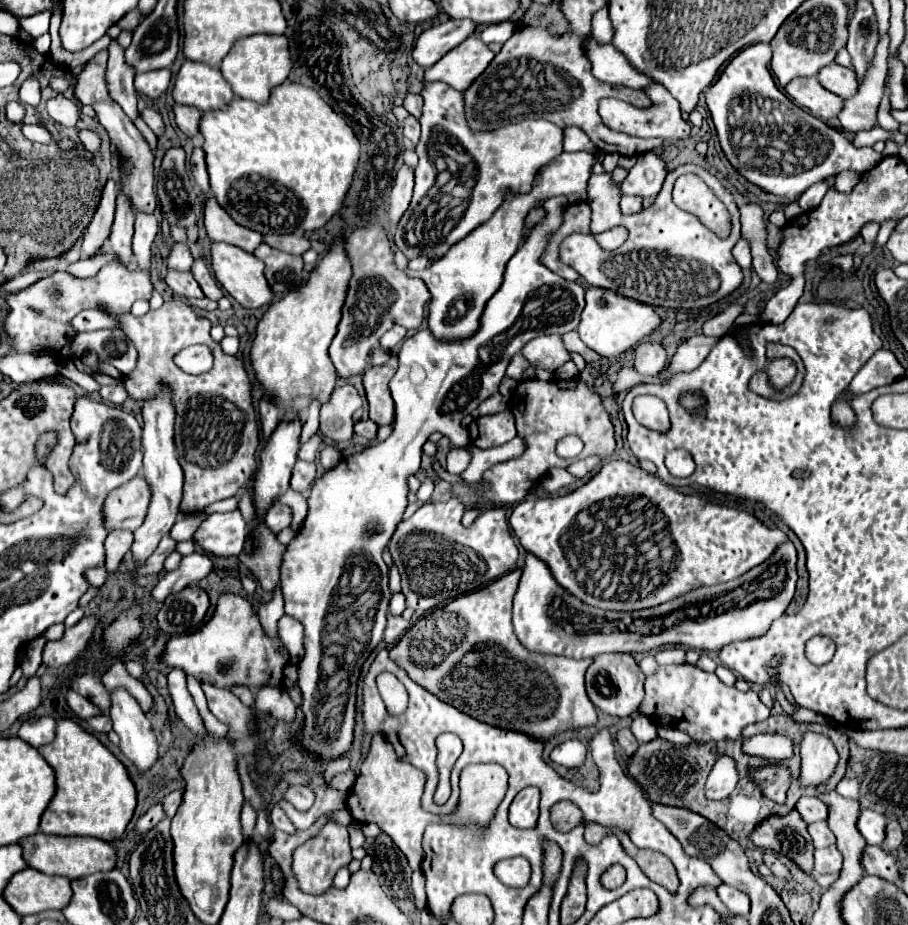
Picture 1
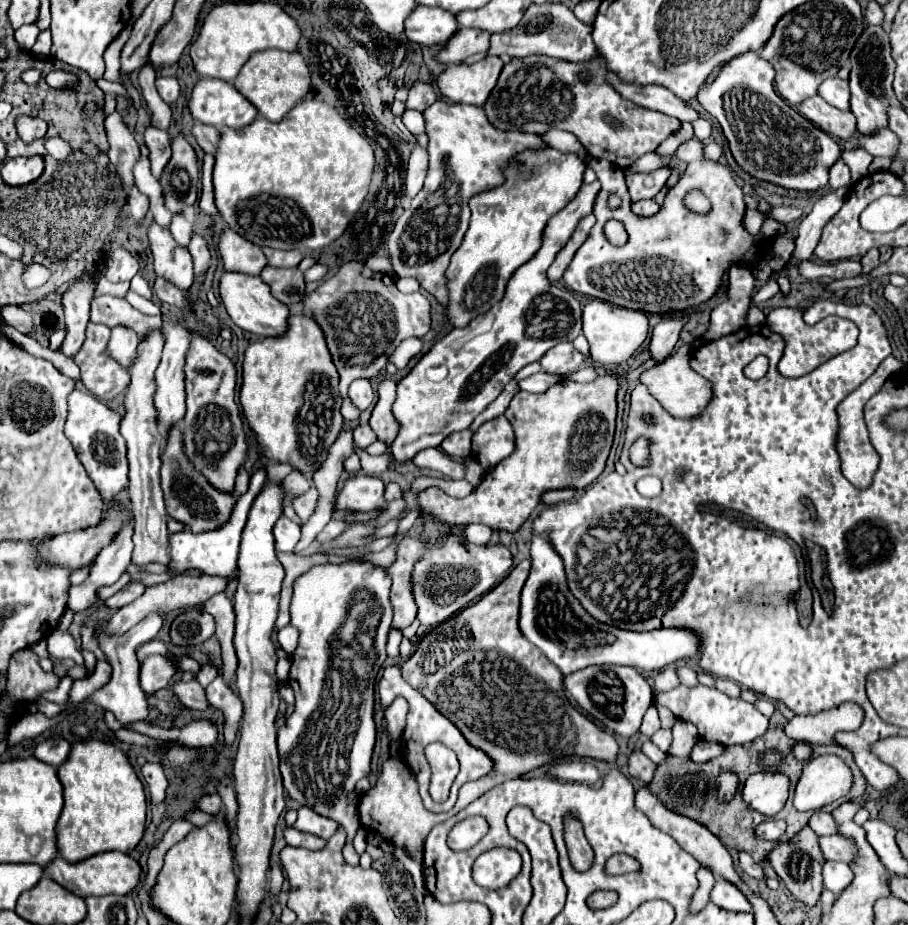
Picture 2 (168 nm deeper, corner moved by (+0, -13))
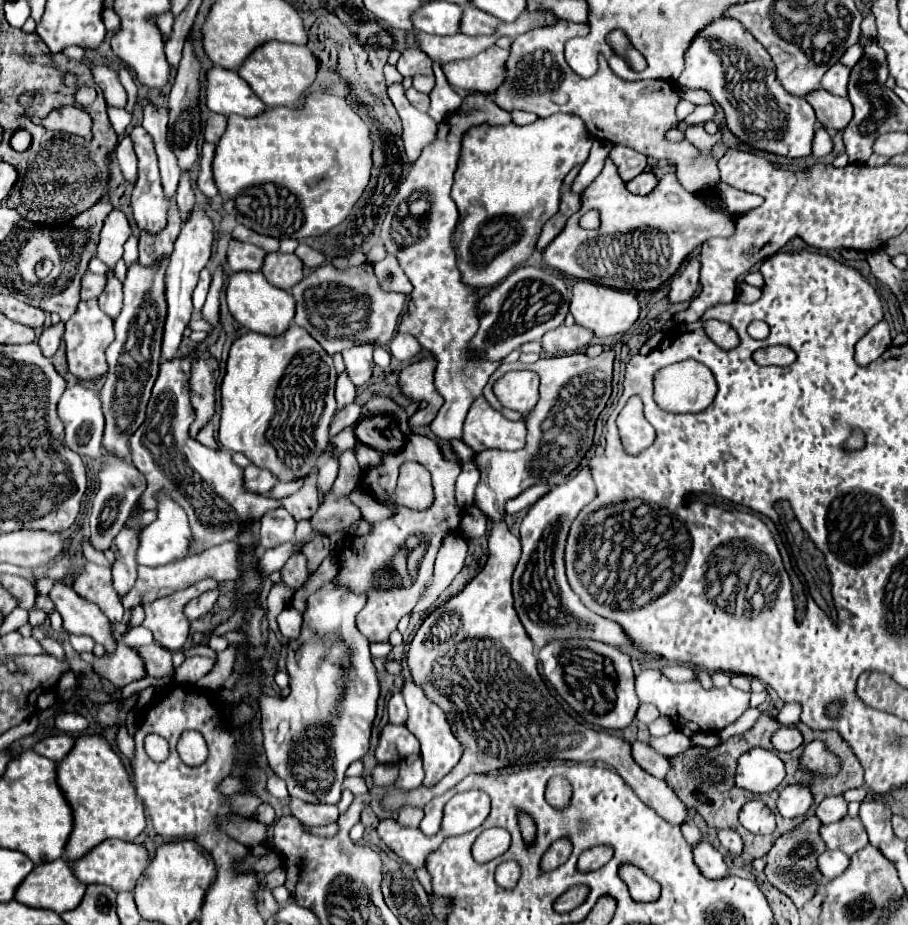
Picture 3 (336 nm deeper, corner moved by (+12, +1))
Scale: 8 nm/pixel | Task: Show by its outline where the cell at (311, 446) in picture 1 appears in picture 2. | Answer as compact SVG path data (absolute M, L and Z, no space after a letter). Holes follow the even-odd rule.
M292 471L290 475L286 475L284 477L284 489L286 489L286 503L290 501L290 497L294 495L294 493L304 493L308 487L310 487L310 481L308 481L308 477L304 477L304 475L300 475L300 471Z

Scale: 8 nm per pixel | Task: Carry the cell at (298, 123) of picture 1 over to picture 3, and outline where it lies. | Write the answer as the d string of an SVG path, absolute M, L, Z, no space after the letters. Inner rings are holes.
M310 93L302 107L276 107L260 117L228 117L228 129L216 145L214 179L226 213L256 233L306 239L340 225L362 197L372 171L372 139L366 123L336 95Z

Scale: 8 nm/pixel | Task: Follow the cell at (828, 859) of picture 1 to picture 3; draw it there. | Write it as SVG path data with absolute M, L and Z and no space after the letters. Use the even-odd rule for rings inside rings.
M824 851L818 857L818 867L826 879L842 875L850 865L850 857L844 851Z

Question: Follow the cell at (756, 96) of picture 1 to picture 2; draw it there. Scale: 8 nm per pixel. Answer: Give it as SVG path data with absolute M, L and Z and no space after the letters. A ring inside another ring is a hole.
M748 51L730 59L718 77L700 89L698 99L720 123L734 161L748 175L804 193L828 185L828 171L840 159L838 143L776 95L774 69L758 53Z

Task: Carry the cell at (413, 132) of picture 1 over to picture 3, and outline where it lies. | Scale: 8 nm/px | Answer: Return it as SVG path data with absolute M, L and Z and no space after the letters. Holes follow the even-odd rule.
M410 87L408 91L406 91L406 97L408 97L408 101L418 109L418 111L428 111L428 107L430 107L430 97L426 95L426 93L420 93L420 91L416 91L414 87Z

